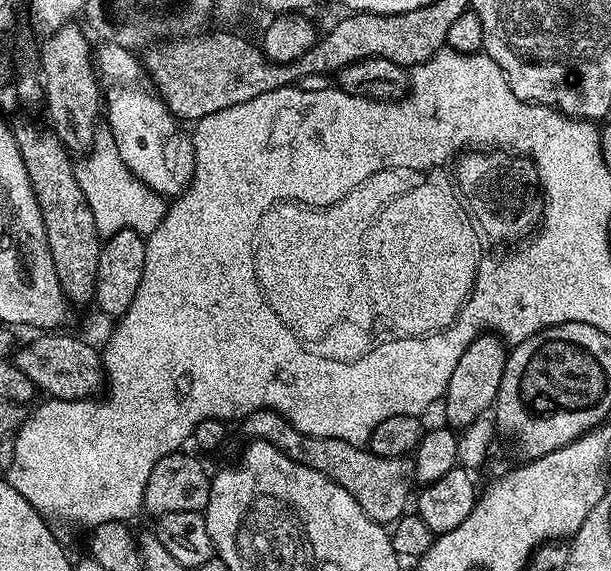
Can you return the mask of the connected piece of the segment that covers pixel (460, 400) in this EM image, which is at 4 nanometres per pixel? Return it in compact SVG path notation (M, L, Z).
M495 334L476 336L467 346L463 358L459 358L459 362L455 362L455 370L451 370L451 382L445 387L444 423L448 427L454 430L464 430L496 405L497 391L499 390L499 382L503 378L506 355L506 345Z

